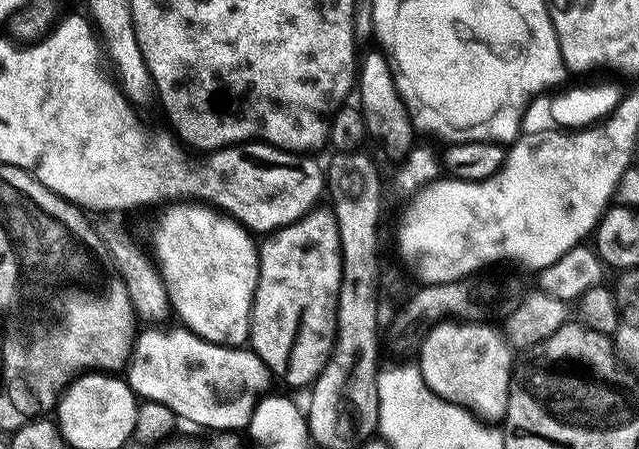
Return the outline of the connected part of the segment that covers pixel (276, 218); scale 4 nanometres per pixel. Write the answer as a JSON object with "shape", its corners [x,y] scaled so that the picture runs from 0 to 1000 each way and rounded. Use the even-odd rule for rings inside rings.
{"shape":[[[416,314],[371,318],[365,327],[347,327],[316,356],[327,385],[327,423],[333,430],[333,454],[341,468],[374,490],[394,519],[429,519],[440,506],[451,506],[473,483],[495,468],[499,441],[513,414],[507,365],[491,354],[491,343],[432,327]]]}

